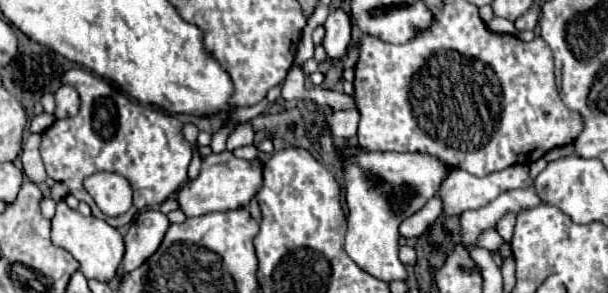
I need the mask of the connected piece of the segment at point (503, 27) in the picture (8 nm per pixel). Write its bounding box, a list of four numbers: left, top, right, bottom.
[487,17,515,33]

